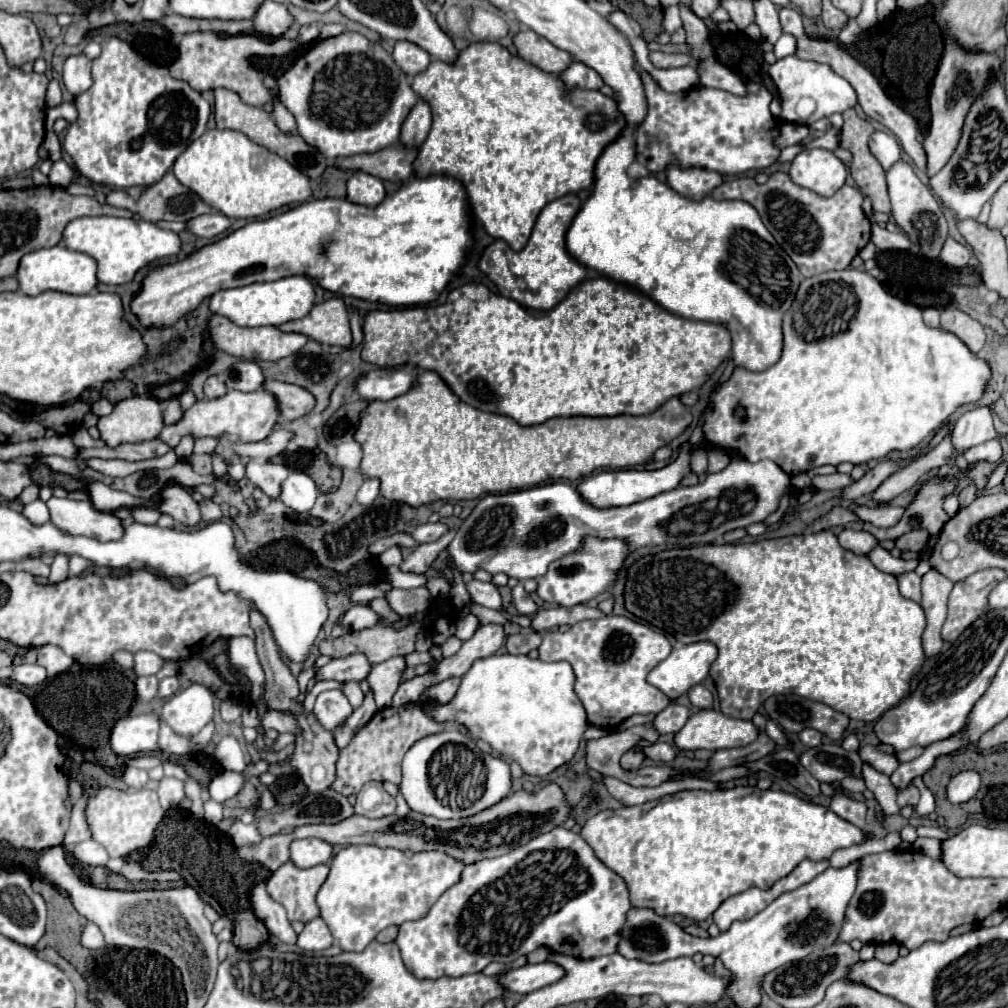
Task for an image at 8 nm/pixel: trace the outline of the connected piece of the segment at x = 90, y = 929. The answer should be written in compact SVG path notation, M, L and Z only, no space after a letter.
M87 924L87 928L83 930L83 936L81 936L81 944L85 948L101 948L103 946L103 936L95 924Z

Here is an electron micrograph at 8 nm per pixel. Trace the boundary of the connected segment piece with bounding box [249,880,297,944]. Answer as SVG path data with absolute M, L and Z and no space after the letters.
M265 880L251 882L251 886L249 886L249 900L251 900L255 916L267 926L269 934L277 936L281 942L295 944L297 934L293 932L293 928L291 928L291 924L287 920L285 908L269 896Z

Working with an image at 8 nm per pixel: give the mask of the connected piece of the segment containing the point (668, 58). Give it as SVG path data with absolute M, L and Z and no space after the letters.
M649 52L649 60L655 68L677 68L691 64L687 54L665 54L665 52Z

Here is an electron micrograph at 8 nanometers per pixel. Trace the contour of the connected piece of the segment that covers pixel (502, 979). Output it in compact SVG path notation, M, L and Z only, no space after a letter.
M541 962L541 964L525 964L521 968L509 968L501 974L497 974L497 980L507 992L529 994L533 990L539 990L543 986L557 982L563 974L565 972L559 964Z

